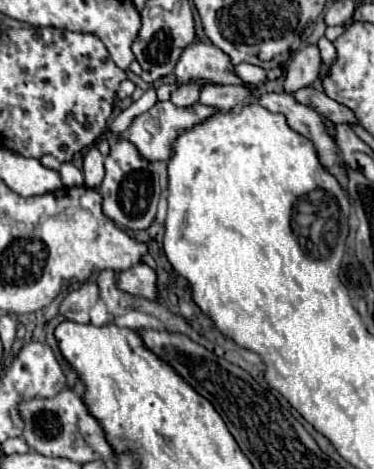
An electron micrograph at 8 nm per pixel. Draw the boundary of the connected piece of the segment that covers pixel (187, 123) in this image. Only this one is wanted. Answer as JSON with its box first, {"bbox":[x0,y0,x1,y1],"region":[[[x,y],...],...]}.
{"bbox":[129,100,217,162],"region":[[[169,100],[167,102],[157,102],[149,112],[137,116],[131,122],[131,126],[129,126],[129,140],[137,146],[141,156],[145,156],[147,160],[151,160],[151,162],[155,162],[155,160],[169,160],[171,154],[173,154],[173,142],[177,140],[177,136],[183,134],[185,130],[191,130],[193,126],[205,122],[215,112],[217,112],[217,108],[209,108],[209,106],[203,106],[199,102],[189,106],[189,108],[177,108]]]}

